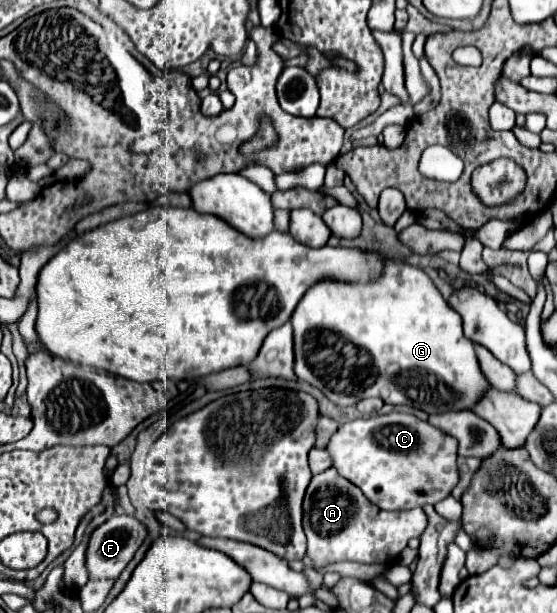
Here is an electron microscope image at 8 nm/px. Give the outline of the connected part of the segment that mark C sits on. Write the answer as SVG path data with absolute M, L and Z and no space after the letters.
M393 411L389 415L373 415L349 421L341 425L331 437L327 451L339 475L357 485L371 503L385 511L409 511L423 505L435 505L437 501L449 497L459 481L457 441L427 421L421 421L419 417L407 413Z

